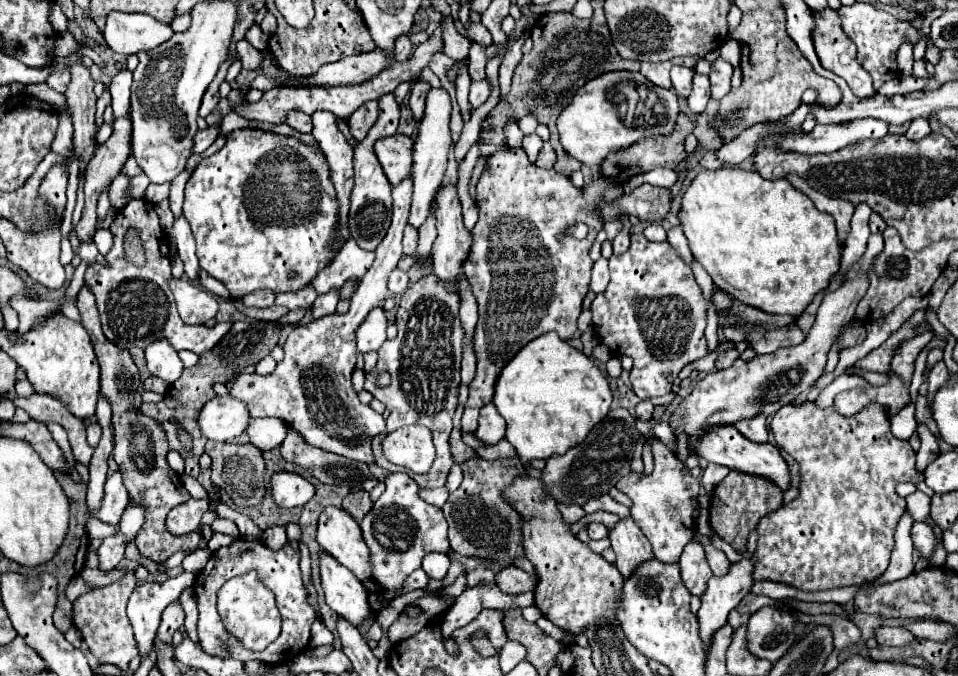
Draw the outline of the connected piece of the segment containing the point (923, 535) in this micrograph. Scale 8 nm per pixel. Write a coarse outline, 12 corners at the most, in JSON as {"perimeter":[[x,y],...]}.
{"perimeter":[[926,522],[912,526],[912,542],[930,558],[938,538]]}

